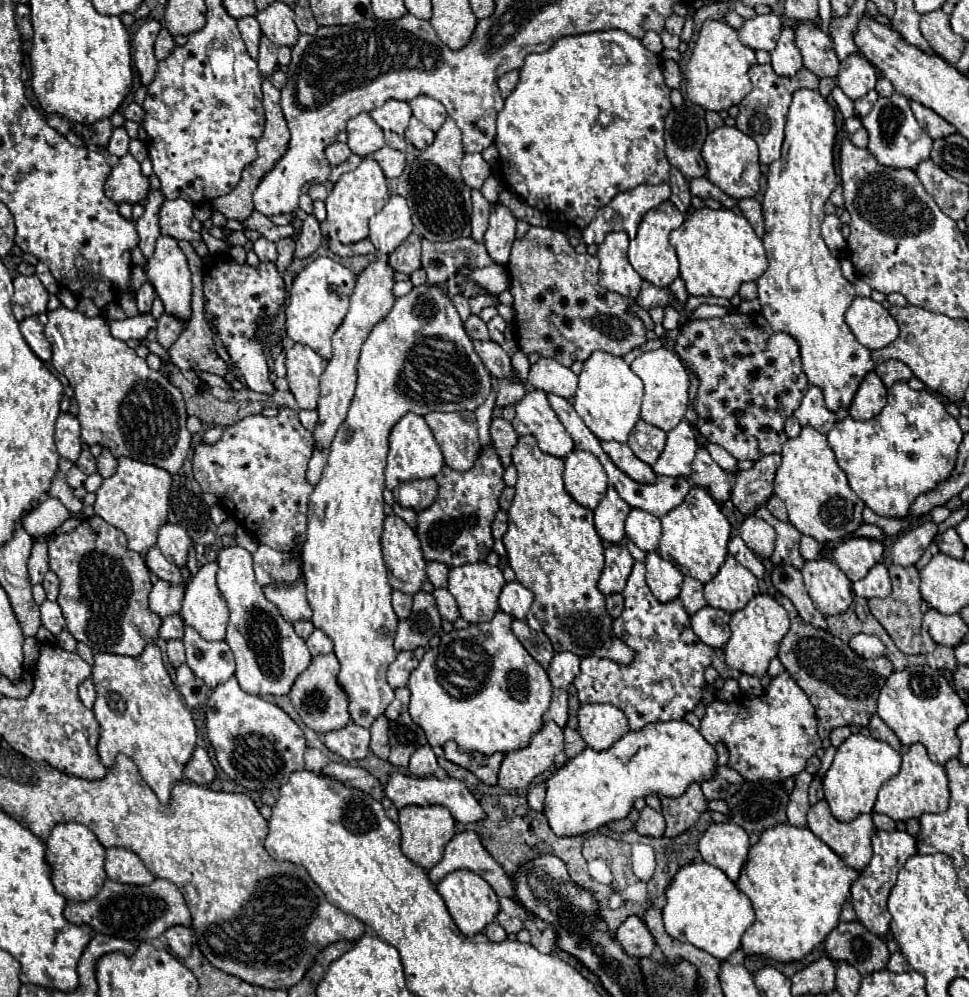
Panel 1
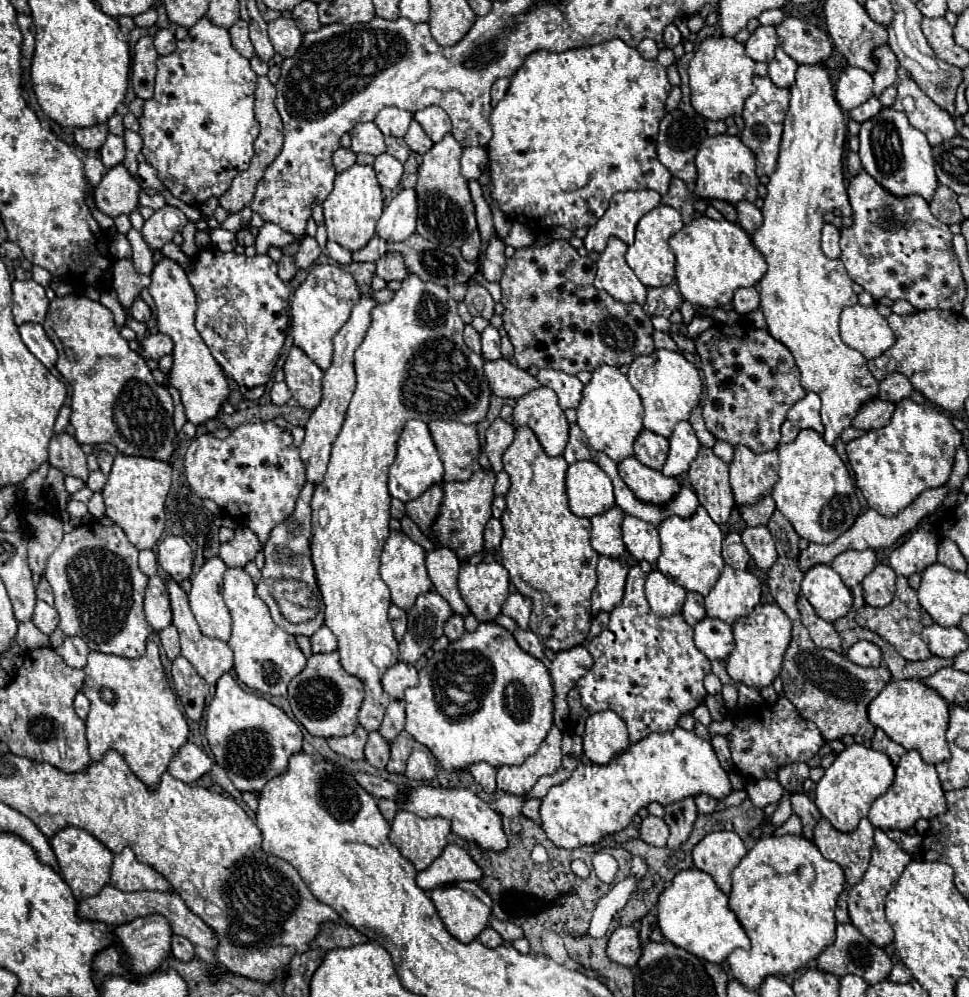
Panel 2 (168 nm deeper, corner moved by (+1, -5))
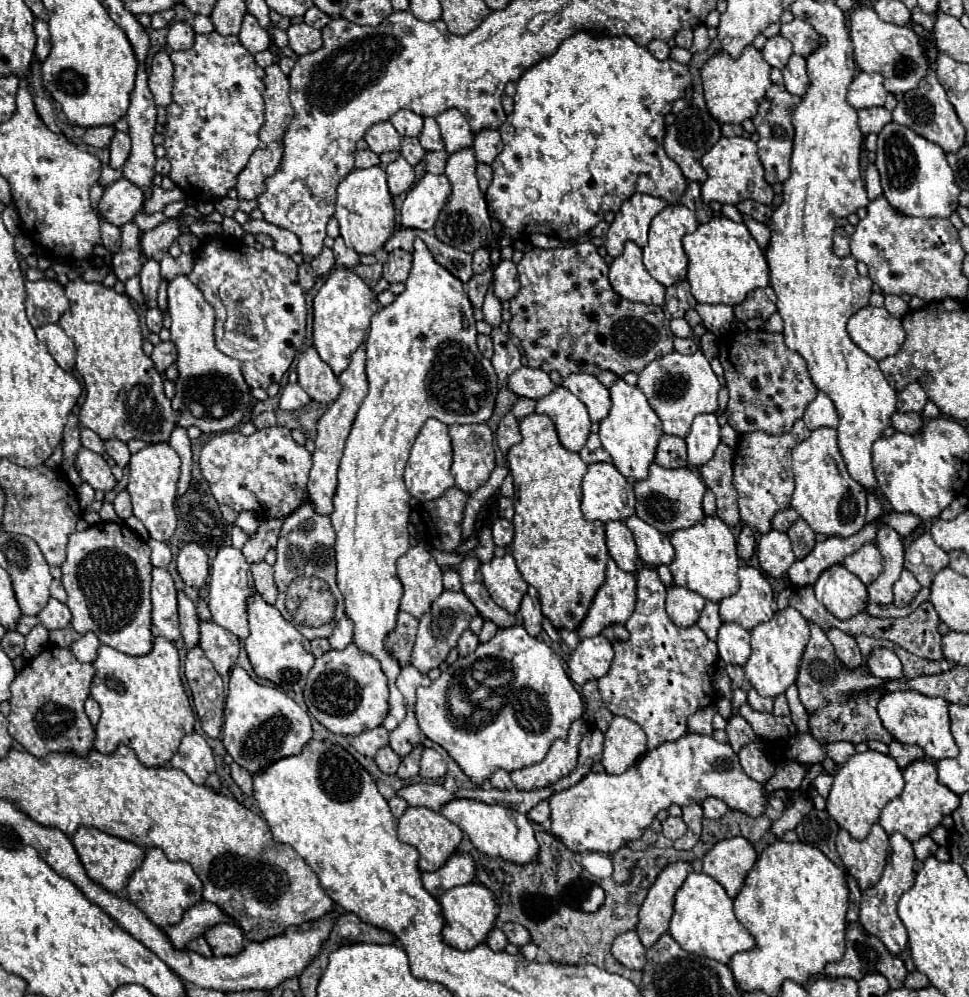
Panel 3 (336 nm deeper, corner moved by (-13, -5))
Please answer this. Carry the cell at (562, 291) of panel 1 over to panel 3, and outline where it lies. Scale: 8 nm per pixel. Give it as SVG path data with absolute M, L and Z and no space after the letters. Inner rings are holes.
M593 243L529 249L517 271L521 289L509 301L513 315L509 329L521 339L529 367L557 371L561 377L571 373L599 375L599 371L609 369L621 377L629 371L641 373L647 363L673 351L673 333L663 309L619 297L609 285L609 267ZM539 275L545 275L543 287Z

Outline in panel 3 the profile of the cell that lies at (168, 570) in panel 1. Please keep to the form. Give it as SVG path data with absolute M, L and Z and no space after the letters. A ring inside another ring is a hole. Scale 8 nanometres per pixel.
M201 621L199 647L205 651L205 657L215 665L219 675L227 675L239 655L239 639L213 621Z

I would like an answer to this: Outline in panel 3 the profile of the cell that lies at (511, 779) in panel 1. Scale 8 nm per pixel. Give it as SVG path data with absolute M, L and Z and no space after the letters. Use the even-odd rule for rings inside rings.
M575 721L569 729L567 739L557 739L547 757L541 763L517 769L511 773L511 779L519 791L537 791L557 783L559 779L567 777L577 765L577 751L583 735L587 733L585 721Z

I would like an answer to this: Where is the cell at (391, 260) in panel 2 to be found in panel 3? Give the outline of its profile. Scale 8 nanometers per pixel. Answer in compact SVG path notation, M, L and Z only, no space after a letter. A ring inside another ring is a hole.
M391 251L389 261L383 265L383 279L389 283L407 281L407 273L411 269L411 253L407 251Z

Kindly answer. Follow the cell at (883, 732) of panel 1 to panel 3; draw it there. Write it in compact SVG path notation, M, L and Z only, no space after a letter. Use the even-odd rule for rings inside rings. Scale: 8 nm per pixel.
M891 741L889 749L891 749L891 757L897 761L897 765L899 765L901 771L903 771L909 763L925 757L925 751L923 751L921 747L917 747L917 745L903 745L903 743L899 743L899 741Z

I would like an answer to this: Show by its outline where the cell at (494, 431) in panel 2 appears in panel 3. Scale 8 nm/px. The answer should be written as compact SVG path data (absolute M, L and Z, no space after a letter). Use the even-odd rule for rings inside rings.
M509 411L501 421L499 421L499 427L497 427L497 445L503 453L509 451L511 445L519 443L521 441L521 433L519 433L519 423L515 419L515 415Z

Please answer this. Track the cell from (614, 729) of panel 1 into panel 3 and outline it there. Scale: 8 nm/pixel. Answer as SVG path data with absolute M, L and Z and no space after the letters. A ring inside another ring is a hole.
M615 717L605 733L601 763L609 775L619 775L647 753L643 729L627 717Z

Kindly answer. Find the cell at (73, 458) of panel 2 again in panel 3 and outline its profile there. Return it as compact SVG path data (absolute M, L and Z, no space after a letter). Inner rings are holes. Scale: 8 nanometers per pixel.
M81 449L77 453L77 459L75 459L75 467L81 475L81 479L85 483L89 483L95 491L113 491L117 481L109 469L109 465L105 463L105 459L89 449Z

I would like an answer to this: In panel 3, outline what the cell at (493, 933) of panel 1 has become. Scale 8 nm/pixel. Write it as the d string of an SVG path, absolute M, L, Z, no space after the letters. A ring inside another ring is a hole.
M491 929L485 943L487 943L493 951L503 951L505 945L507 945L507 937L505 937L505 933L503 933L501 929Z

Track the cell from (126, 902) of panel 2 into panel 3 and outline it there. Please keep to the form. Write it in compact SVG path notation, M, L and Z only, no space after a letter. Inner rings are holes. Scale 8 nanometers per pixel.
M219 923L215 927L211 927L205 933L205 939L209 943L209 947L213 949L213 955L239 955L243 951L245 945L245 935L241 927L229 925L229 923Z

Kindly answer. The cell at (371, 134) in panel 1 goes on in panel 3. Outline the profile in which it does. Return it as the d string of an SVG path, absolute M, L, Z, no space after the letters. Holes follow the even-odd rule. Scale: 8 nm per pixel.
M383 121L383 123L377 123L373 125L367 135L365 135L367 143L369 143L369 149L373 153L385 153L385 151L399 151L399 133L395 131L395 127L389 123L389 121Z

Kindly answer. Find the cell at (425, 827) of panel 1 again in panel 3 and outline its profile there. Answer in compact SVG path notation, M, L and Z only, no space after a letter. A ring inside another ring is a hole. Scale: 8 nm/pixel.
M407 807L407 811L399 817L399 839L413 845L419 851L419 869L421 871L435 871L439 869L459 847L461 843L461 829L447 821L441 813L431 811L427 807Z

